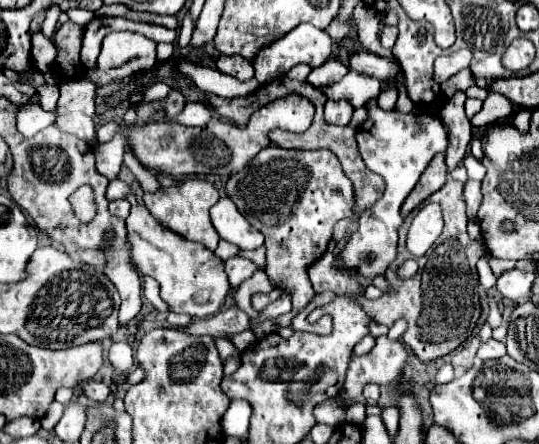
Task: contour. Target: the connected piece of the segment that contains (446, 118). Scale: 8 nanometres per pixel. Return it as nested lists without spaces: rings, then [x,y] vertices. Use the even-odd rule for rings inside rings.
[[[459,91],[439,111],[439,117],[447,129],[447,139],[449,139],[449,147],[447,147],[449,171],[461,163],[467,151],[467,145],[471,141],[471,123],[469,123],[469,117],[465,115],[463,103],[465,103],[465,93]]]

